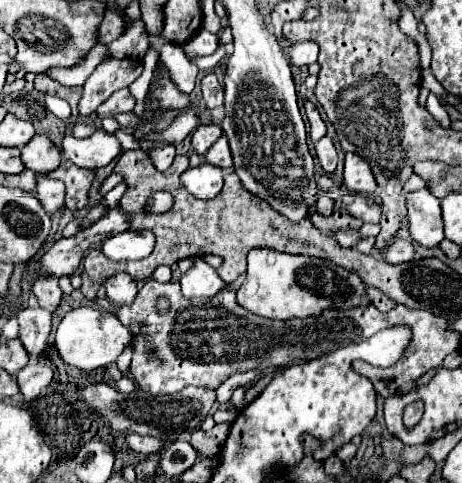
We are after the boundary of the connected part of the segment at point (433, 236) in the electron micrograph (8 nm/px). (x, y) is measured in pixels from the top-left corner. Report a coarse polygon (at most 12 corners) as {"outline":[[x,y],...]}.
{"outline":[[407,193],[409,231],[419,245],[445,239],[439,199]]}

